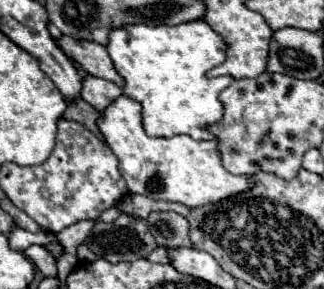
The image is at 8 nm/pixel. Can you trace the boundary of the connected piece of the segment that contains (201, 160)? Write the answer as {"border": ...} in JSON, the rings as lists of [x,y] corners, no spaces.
{"border":[[[120,95],[110,107],[106,107],[98,127],[106,145],[118,157],[118,169],[126,179],[130,193],[178,201],[188,207],[202,207],[208,203],[218,203],[224,197],[244,193],[254,185],[252,175],[234,175],[224,169],[218,141],[194,141],[188,135],[176,135],[172,139],[148,137],[142,125],[140,103],[132,101],[132,97]]]}

